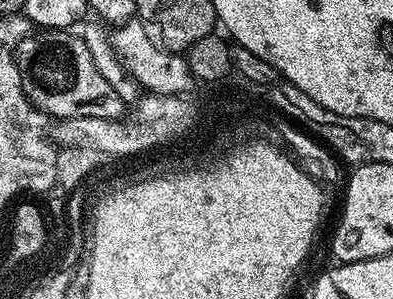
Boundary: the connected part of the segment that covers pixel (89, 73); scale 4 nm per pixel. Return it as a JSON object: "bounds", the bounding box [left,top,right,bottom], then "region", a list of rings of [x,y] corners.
{"bounds":[17,30,126,120],"region":[[[47,30],[30,34],[20,43],[17,47],[17,64],[25,96],[39,111],[55,120],[75,117],[122,119],[126,113],[124,100],[97,66],[90,48],[73,34],[69,30]]]}

